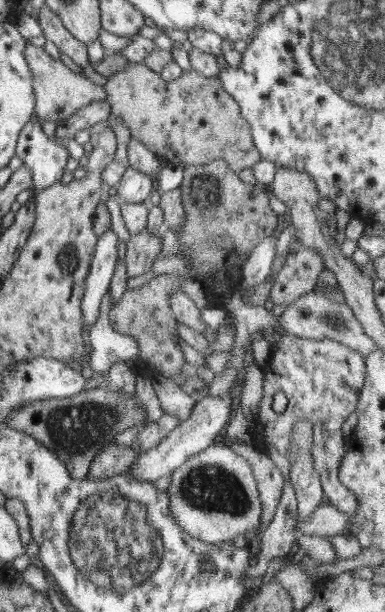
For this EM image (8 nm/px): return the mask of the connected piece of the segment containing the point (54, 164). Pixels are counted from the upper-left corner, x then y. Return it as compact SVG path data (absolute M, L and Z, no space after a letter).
M29 120L19 135L17 157L31 170L36 192L60 182L70 153L43 133L40 121Z

